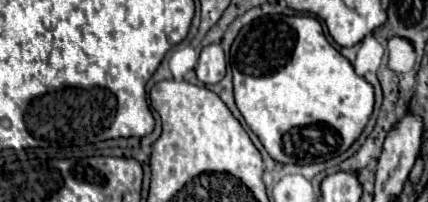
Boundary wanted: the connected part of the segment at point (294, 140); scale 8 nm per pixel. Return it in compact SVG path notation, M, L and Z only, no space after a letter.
M262 16L258 20L254 20L252 24L244 26L230 50L230 66L232 66L232 74L234 74L234 96L236 96L236 106L240 110L240 114L244 116L246 124L250 126L250 130L260 138L262 146L266 148L266 152L282 164L316 164L316 162L326 162L330 158L336 158L338 154L346 152L362 134L362 130L366 128L372 110L374 110L374 88L354 72L352 64L326 40L322 24L316 18L310 16Z

